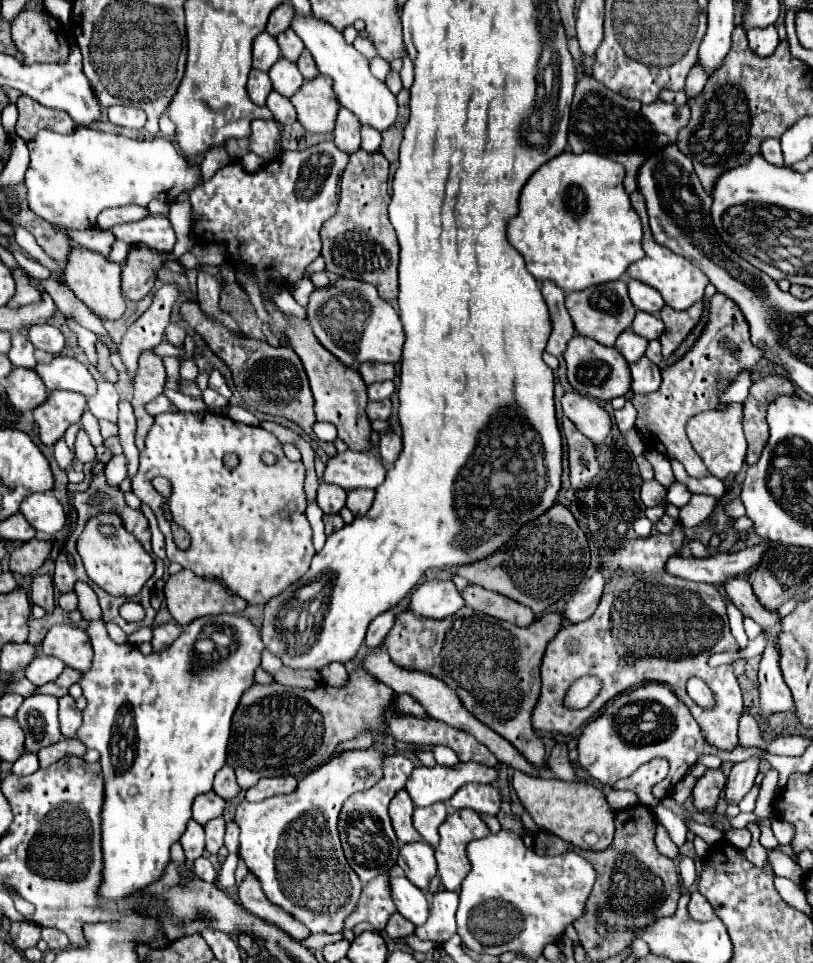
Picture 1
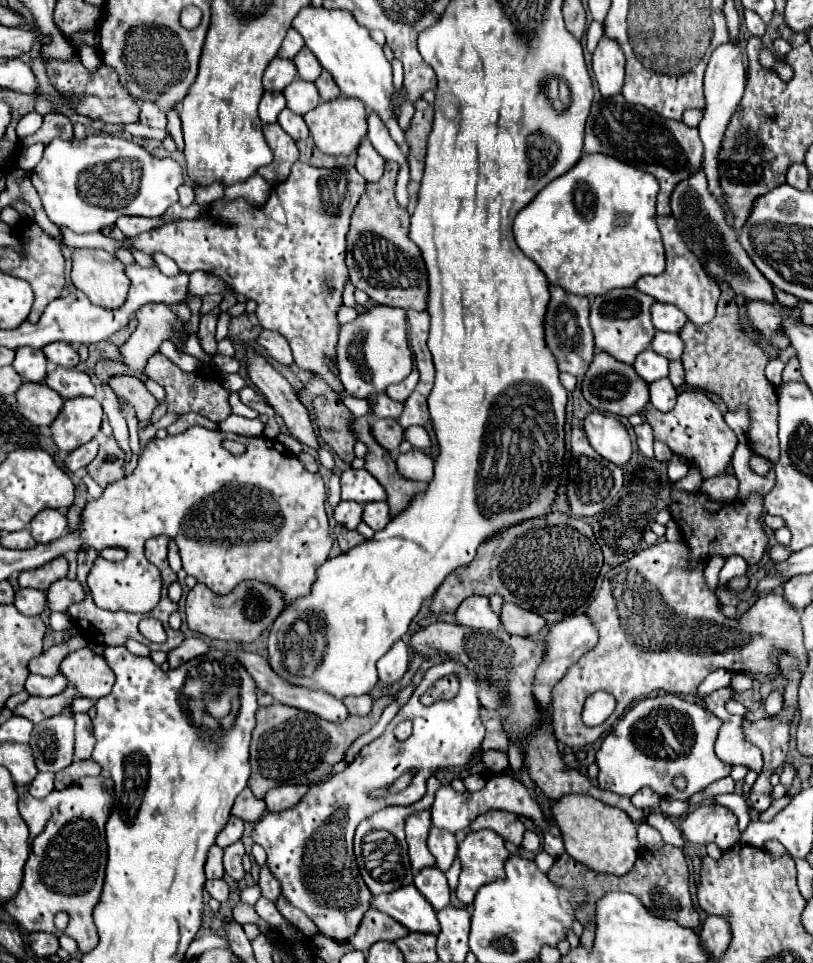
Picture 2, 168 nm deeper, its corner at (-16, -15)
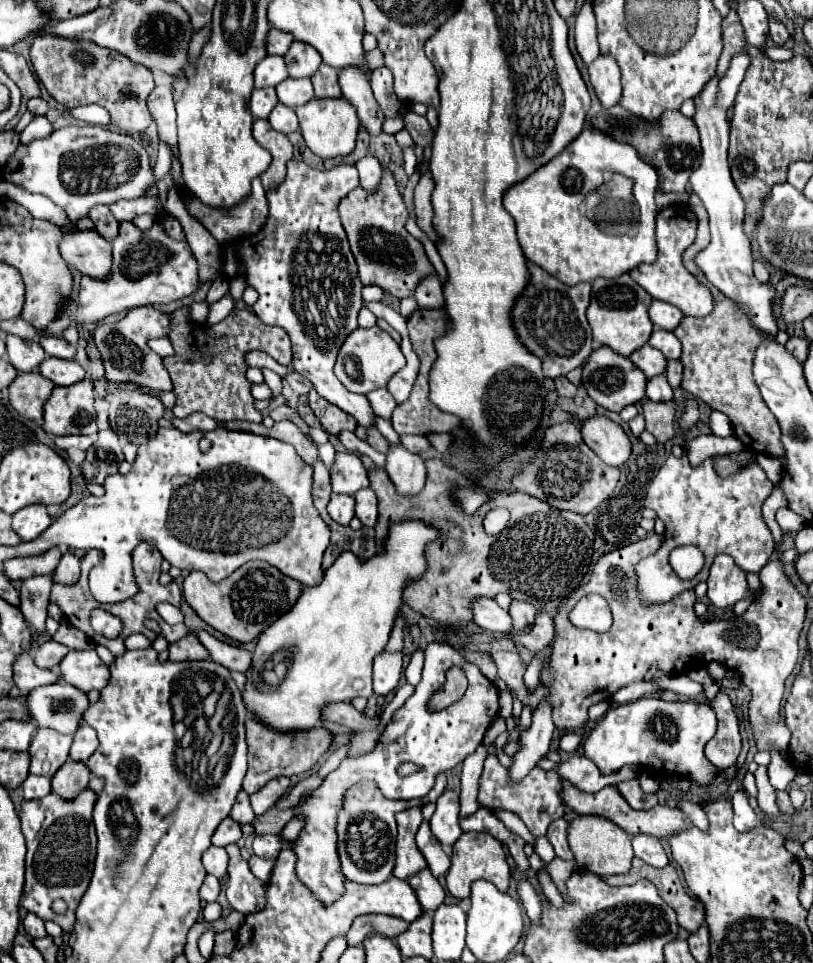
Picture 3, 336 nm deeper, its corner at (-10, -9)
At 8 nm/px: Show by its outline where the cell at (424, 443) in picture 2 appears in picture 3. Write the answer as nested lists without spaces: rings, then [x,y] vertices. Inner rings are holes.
[[[434,432],[434,434],[426,434],[426,438],[434,446],[434,450],[438,450],[438,452],[446,452],[450,448],[450,444],[452,444],[452,438],[448,434]]]

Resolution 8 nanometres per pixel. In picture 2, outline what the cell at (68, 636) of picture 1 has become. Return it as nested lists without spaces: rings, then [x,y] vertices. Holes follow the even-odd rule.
[[[80,648],[64,658],[60,672],[72,682],[80,696],[98,700],[108,696],[114,686],[114,672],[108,668],[106,660],[90,648]]]

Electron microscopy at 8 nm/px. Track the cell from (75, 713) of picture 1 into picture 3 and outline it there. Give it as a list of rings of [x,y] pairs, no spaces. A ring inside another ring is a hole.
[[[88,724],[78,726],[78,730],[74,734],[74,744],[70,748],[70,758],[76,762],[86,762],[96,748],[98,748],[96,730]]]

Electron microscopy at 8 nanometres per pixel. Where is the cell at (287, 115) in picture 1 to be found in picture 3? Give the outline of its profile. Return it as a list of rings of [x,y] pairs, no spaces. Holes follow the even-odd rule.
[[[276,104],[268,122],[272,124],[272,128],[276,132],[282,132],[282,134],[292,134],[292,132],[298,130],[298,118],[296,118],[294,110],[284,106],[284,104]]]

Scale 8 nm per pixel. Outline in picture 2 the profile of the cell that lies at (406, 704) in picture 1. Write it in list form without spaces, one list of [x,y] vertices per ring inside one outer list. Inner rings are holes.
[[[454,660],[434,664],[414,690],[408,704],[402,706],[388,724],[386,732],[364,746],[344,772],[330,776],[320,784],[312,784],[296,806],[276,814],[264,814],[254,824],[252,840],[264,846],[272,874],[282,882],[282,894],[288,896],[288,900],[302,912],[306,912],[306,916],[316,922],[324,936],[332,940],[350,940],[360,926],[364,912],[368,910],[368,900],[372,900],[372,892],[368,892],[368,886],[364,884],[354,860],[352,838],[356,826],[384,806],[410,806],[424,798],[426,780],[440,768],[462,768],[470,764],[480,750],[484,734],[486,728],[480,718],[478,676]],[[448,674],[460,676],[458,696],[430,708],[422,706],[420,696],[430,690],[436,680]],[[404,720],[410,720],[414,730],[410,738],[400,742],[394,736],[394,728]],[[408,768],[418,768],[418,774],[406,790],[386,796],[372,796],[374,790],[392,786],[394,780]]]

